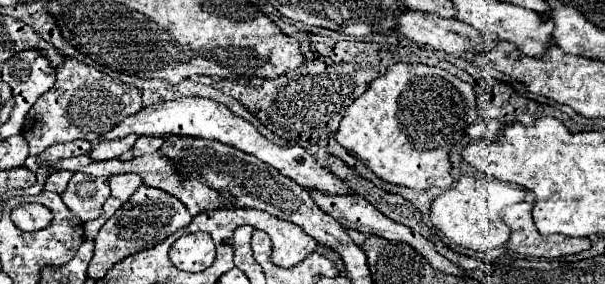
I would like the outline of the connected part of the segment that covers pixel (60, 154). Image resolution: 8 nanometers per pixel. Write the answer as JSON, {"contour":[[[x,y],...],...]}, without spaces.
{"contour":[[[69,141],[69,143],[57,143],[49,149],[45,149],[45,153],[37,155],[37,157],[27,157],[25,167],[31,169],[37,175],[37,181],[45,181],[51,173],[51,169],[57,165],[57,161],[67,159],[67,157],[77,157],[77,155],[87,155],[91,151],[91,143],[89,141]]]}

